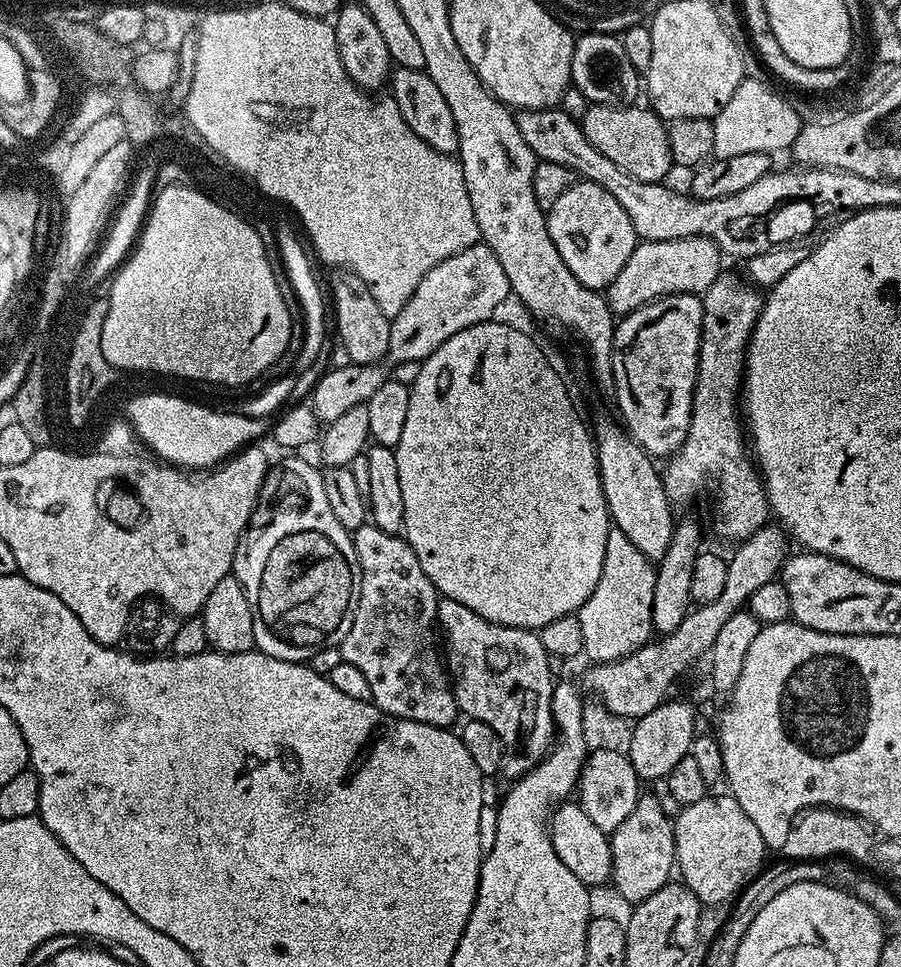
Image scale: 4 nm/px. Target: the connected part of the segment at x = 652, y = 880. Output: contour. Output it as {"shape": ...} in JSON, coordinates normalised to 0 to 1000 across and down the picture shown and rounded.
{"shape":[[[715,821],[706,830],[699,846],[695,846],[695,850],[686,854],[686,858],[677,861],[681,895],[677,914],[678,917],[684,917],[684,922],[690,930],[698,931],[698,936],[710,935],[747,909],[750,898],[750,868],[746,854],[747,849],[737,841],[731,825]]]}

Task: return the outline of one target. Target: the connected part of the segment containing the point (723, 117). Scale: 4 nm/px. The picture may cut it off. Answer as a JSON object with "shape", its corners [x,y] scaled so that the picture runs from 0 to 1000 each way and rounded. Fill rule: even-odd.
{"shape":[[[827,81],[815,93],[810,105],[801,110],[790,124],[792,130],[791,158],[798,163],[815,163],[815,159],[837,159],[851,157],[862,159],[878,154],[886,143],[890,125],[880,105],[869,103],[859,92],[846,84]]]}

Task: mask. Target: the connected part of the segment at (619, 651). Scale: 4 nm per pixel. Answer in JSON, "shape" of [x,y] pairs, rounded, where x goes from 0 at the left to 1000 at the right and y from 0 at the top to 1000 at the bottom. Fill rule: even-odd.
{"shape":[[[683,544],[676,545],[673,556],[673,577],[668,581],[668,598],[659,606],[659,614],[644,628],[648,660],[647,677],[663,687],[676,687],[704,676],[725,661],[724,628],[728,588],[725,580],[708,569]]]}

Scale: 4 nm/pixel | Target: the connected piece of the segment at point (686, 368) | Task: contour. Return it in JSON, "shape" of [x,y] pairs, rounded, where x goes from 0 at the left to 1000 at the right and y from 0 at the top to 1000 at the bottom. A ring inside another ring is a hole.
{"shape":[[[748,304],[687,328],[681,341],[678,400],[684,401],[684,418],[688,421],[689,430],[687,433],[696,443],[697,450],[725,474],[744,473],[752,466],[757,457],[761,457],[775,387],[780,324],[781,312],[776,305]]]}

